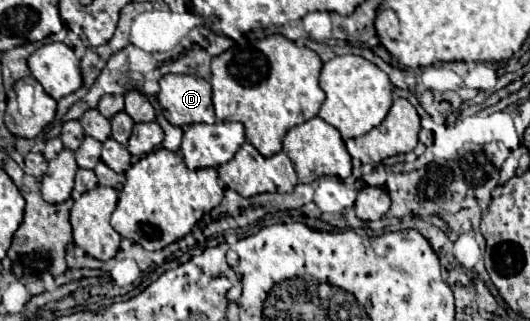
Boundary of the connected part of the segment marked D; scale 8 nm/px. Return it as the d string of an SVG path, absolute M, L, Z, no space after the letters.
M166 74L164 78L160 78L158 102L164 108L164 118L174 126L216 122L212 88L200 76Z

